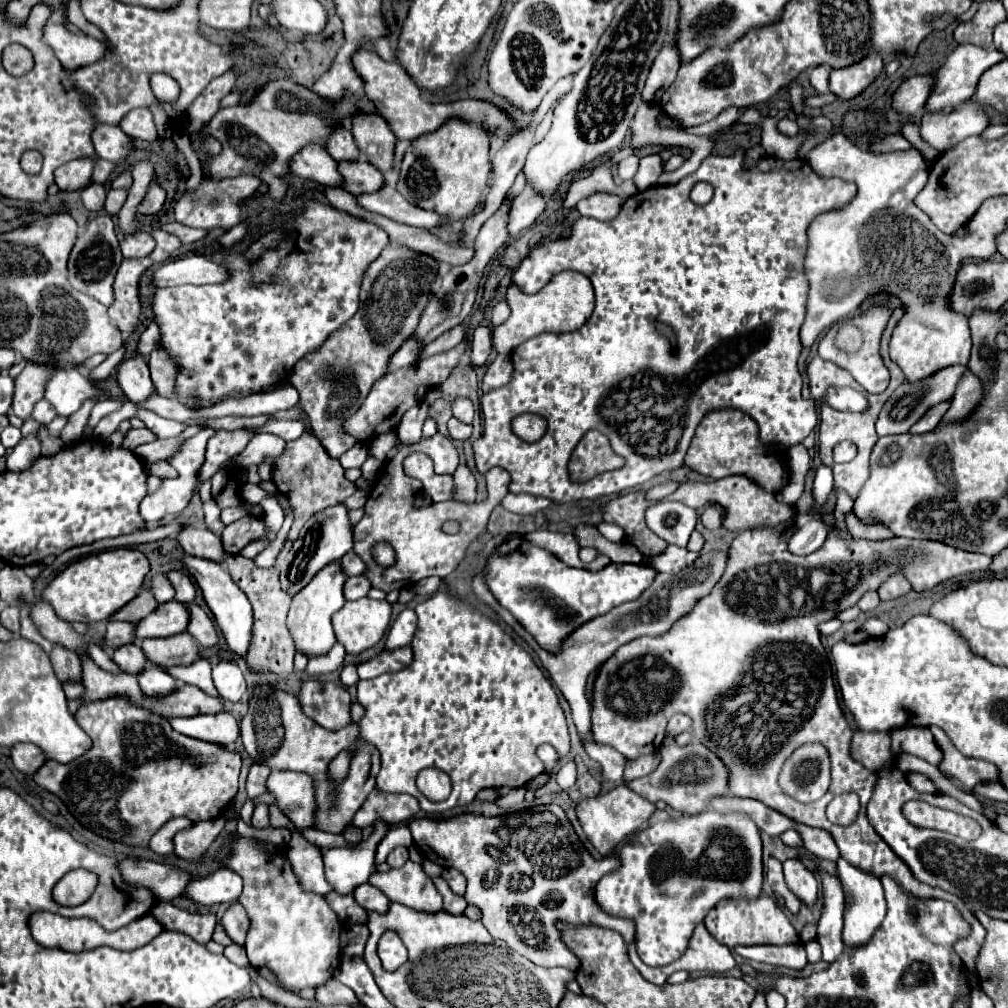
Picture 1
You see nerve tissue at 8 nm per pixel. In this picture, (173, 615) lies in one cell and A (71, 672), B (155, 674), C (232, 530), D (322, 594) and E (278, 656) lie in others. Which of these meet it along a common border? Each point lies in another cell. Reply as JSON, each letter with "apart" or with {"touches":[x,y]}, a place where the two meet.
{"A":"apart","B":"apart","C":"apart","D":"apart","E":"apart"}

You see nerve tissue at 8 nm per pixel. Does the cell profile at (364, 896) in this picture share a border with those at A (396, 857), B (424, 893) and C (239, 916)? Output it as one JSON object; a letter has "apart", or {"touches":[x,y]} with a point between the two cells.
{"A":"apart","B":{"touches":[380,890]},"C":"apart"}

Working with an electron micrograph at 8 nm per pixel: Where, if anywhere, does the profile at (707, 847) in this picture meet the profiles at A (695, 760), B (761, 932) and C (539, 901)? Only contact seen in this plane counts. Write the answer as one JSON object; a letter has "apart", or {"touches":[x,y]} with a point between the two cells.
{"A":{"touches":[692,815]},"B":{"touches":[729,898]},"C":{"touches":[603,910]}}

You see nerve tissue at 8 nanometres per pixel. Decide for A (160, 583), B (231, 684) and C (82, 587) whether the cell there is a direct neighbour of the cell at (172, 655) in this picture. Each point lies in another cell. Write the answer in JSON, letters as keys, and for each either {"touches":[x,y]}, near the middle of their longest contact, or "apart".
{"A":"apart","B":"apart","C":"apart"}

